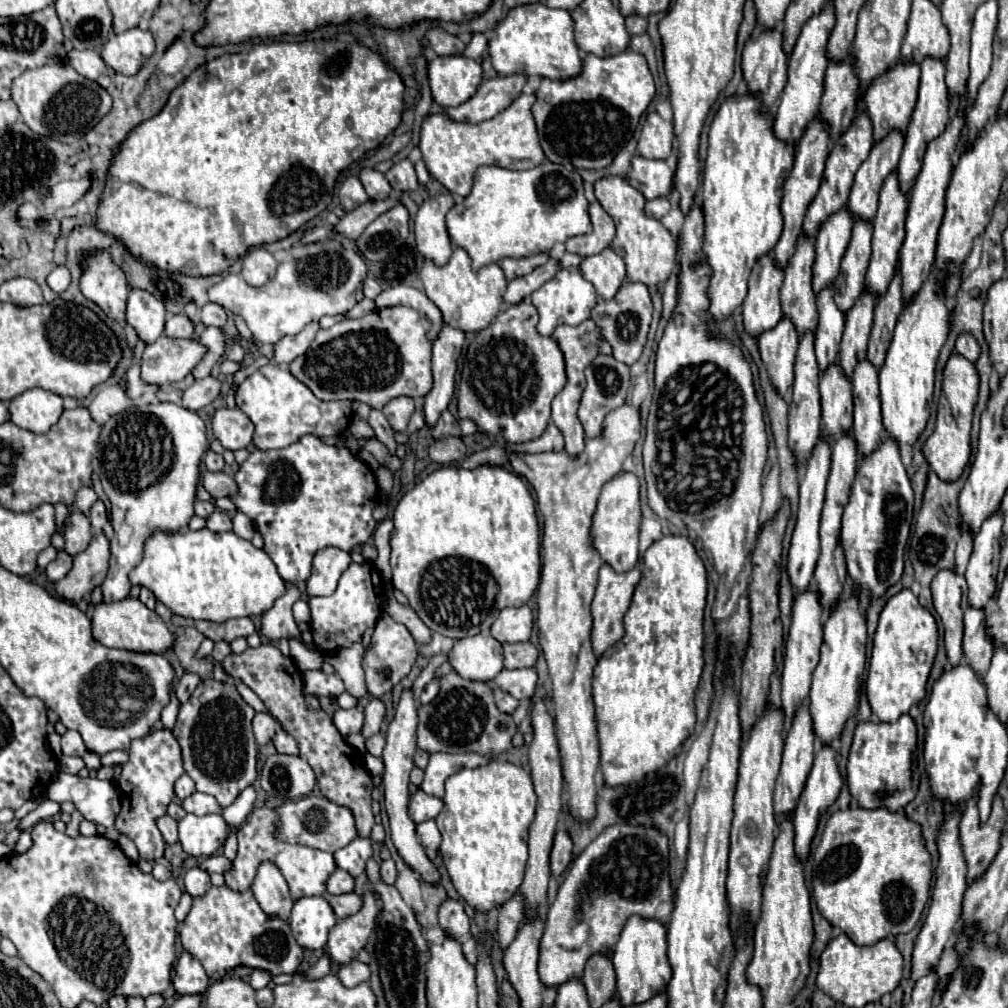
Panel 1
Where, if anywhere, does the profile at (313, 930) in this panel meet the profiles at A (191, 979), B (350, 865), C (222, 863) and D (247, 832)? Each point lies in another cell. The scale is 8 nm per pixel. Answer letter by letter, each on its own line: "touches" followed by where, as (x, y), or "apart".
A: apart
B: apart
C: apart
D: touches (310, 895)

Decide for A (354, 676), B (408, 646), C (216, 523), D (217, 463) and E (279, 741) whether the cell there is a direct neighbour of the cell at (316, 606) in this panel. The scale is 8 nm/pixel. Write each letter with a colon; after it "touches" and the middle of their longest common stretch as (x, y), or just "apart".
A: touches (342, 647)
B: touches (377, 619)
C: apart
D: apart
E: apart

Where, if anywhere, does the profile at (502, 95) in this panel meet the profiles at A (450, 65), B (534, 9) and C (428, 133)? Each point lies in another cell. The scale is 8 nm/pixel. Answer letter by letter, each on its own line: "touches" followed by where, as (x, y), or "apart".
A: touches (466, 100)
B: touches (514, 74)
C: touches (482, 120)

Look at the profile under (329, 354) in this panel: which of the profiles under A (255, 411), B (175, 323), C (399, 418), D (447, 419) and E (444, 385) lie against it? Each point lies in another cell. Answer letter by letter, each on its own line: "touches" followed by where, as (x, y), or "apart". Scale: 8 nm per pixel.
A: touches (313, 392)
B: apart
C: touches (397, 397)
D: apart
E: touches (431, 370)

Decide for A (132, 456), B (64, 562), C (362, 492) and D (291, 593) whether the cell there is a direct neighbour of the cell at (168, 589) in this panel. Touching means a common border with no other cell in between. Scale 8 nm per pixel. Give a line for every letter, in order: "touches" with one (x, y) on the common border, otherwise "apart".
A: touches (143, 545)
B: apart
C: touches (275, 566)
D: touches (275, 600)

